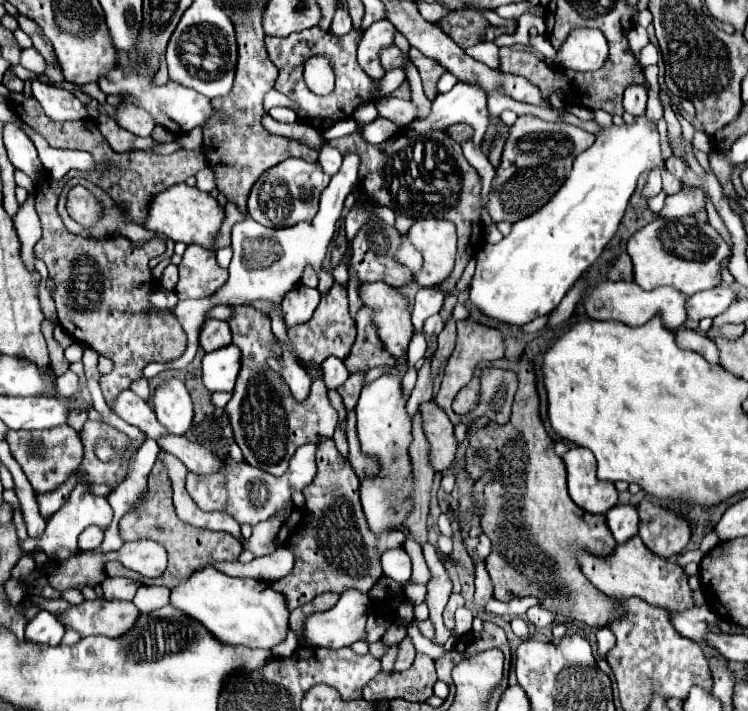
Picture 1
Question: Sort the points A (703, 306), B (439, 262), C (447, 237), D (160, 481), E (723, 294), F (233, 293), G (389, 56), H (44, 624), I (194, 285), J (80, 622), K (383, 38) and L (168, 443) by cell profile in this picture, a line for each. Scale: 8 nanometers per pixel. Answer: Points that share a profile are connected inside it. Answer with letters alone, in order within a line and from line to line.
A E
B C
D
F
G
H
I
J
K
L

